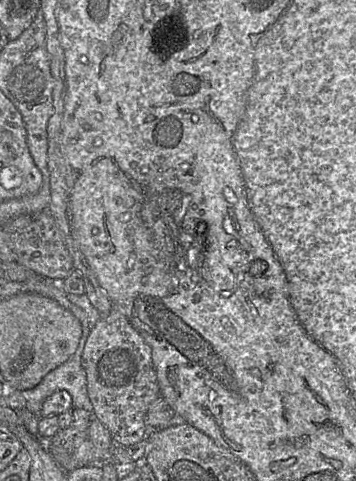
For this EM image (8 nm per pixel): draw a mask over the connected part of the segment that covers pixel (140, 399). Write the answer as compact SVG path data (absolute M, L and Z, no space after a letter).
M113 304L107 316L100 316L92 328L81 356L86 373L87 393L92 405L93 418L99 420L110 432L113 446L128 448L149 435L146 415L151 405L162 399L151 348L134 329L126 316Z

